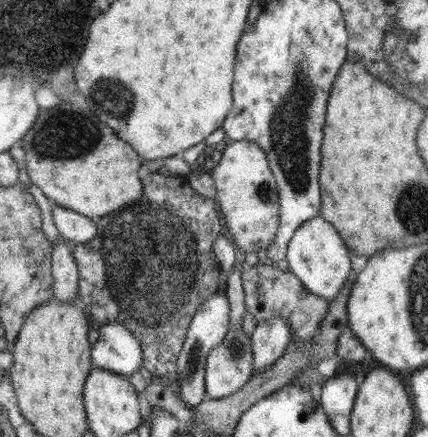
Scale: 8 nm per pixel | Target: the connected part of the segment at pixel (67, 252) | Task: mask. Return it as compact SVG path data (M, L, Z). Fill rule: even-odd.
M60 237L60 242L53 246L51 272L54 276L54 301L72 302L77 297L79 273L72 249L78 243Z

